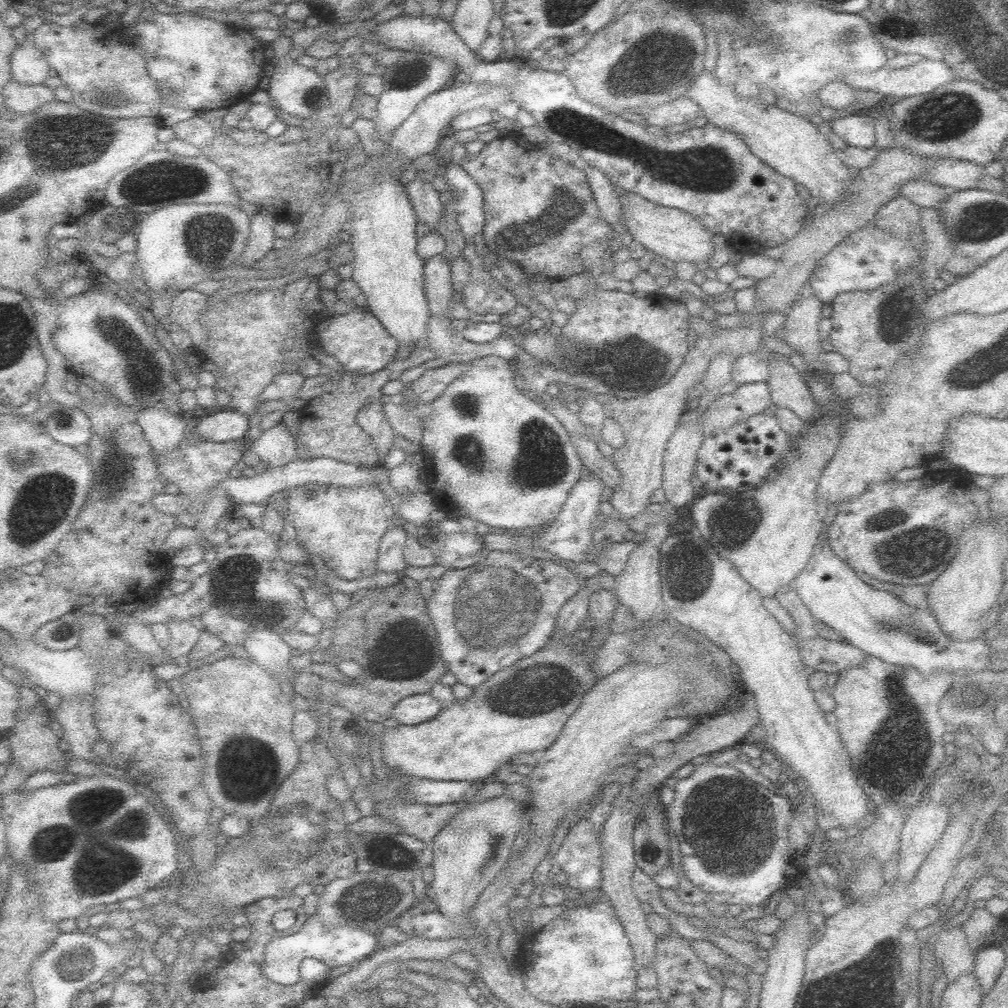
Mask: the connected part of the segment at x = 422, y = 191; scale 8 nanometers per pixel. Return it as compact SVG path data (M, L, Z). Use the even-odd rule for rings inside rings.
M417 177L408 184L407 191L414 204L418 221L428 225L430 231L434 231L444 208L440 202L440 192L434 188L433 182L424 182Z

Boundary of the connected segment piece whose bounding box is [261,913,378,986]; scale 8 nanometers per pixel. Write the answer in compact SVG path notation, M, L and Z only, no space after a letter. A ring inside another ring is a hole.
M315 913L294 933L289 935L280 933L268 942L263 954L264 964L261 964L262 974L272 982L290 986L300 978L299 968L304 958L316 958L328 964L331 969L345 964L354 966L374 952L377 937L376 932L364 927L340 926L332 923L328 925Z

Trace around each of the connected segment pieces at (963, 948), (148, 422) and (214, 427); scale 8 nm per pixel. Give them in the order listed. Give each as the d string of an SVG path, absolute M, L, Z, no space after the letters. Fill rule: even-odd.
M963 925L948 927L937 933L933 951L942 965L945 981L953 981L973 970L976 953L967 942L968 936Z
M160 401L137 412L137 423L153 453L174 450L186 432L184 413L172 412L167 406L167 403Z
M223 408L210 416L198 420L195 429L205 440L226 442L246 439L250 417L238 409Z

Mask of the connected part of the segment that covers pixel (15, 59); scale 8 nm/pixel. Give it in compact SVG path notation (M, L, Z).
M33 33L11 52L11 76L20 84L40 84L53 72L42 51L34 45Z

